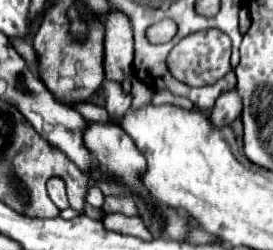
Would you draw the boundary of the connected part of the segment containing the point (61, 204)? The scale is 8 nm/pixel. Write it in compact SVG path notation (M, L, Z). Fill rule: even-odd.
M57 176L49 178L47 182L47 192L49 192L49 198L53 200L53 204L59 208L59 210L65 210L69 206L67 202L67 194L65 194L65 182Z

